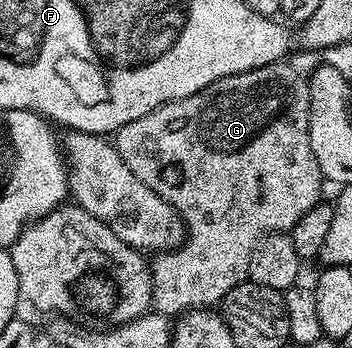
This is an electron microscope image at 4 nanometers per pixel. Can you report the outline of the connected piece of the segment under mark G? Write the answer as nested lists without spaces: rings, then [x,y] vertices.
[[[275,63],[265,65],[252,71],[244,71],[236,75],[228,75],[184,99],[176,99],[154,109],[148,115],[140,115],[140,119],[132,119],[132,123],[124,123],[118,132],[113,134],[112,144],[118,150],[120,159],[128,163],[132,175],[140,179],[156,195],[160,195],[170,203],[182,219],[182,224],[188,230],[188,236],[176,249],[162,251],[152,261],[150,268],[150,282],[153,283],[152,309],[155,313],[161,313],[163,317],[171,319],[188,313],[192,309],[205,309],[217,306],[232,291],[232,287],[243,284],[250,276],[250,260],[254,254],[254,248],[263,237],[271,233],[289,234],[294,224],[314,206],[323,200],[322,185],[324,178],[320,171],[320,163],[316,163],[316,155],[312,155],[312,139],[308,135],[308,123],[310,122],[310,87],[307,78],[290,63]]]

